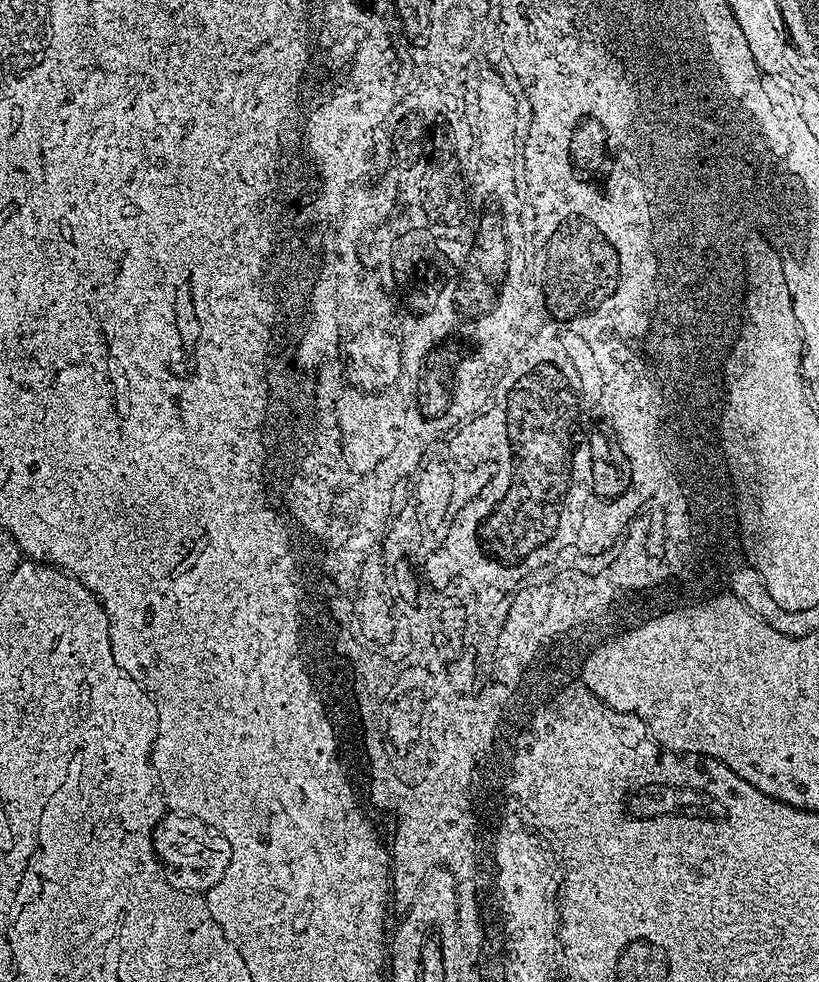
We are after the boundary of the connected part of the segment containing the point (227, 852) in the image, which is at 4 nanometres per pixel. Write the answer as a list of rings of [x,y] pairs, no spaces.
[[[165,811],[152,831],[152,841],[162,874],[178,890],[208,894],[227,872],[229,875],[234,860],[233,843],[207,820],[194,818],[185,812]]]

